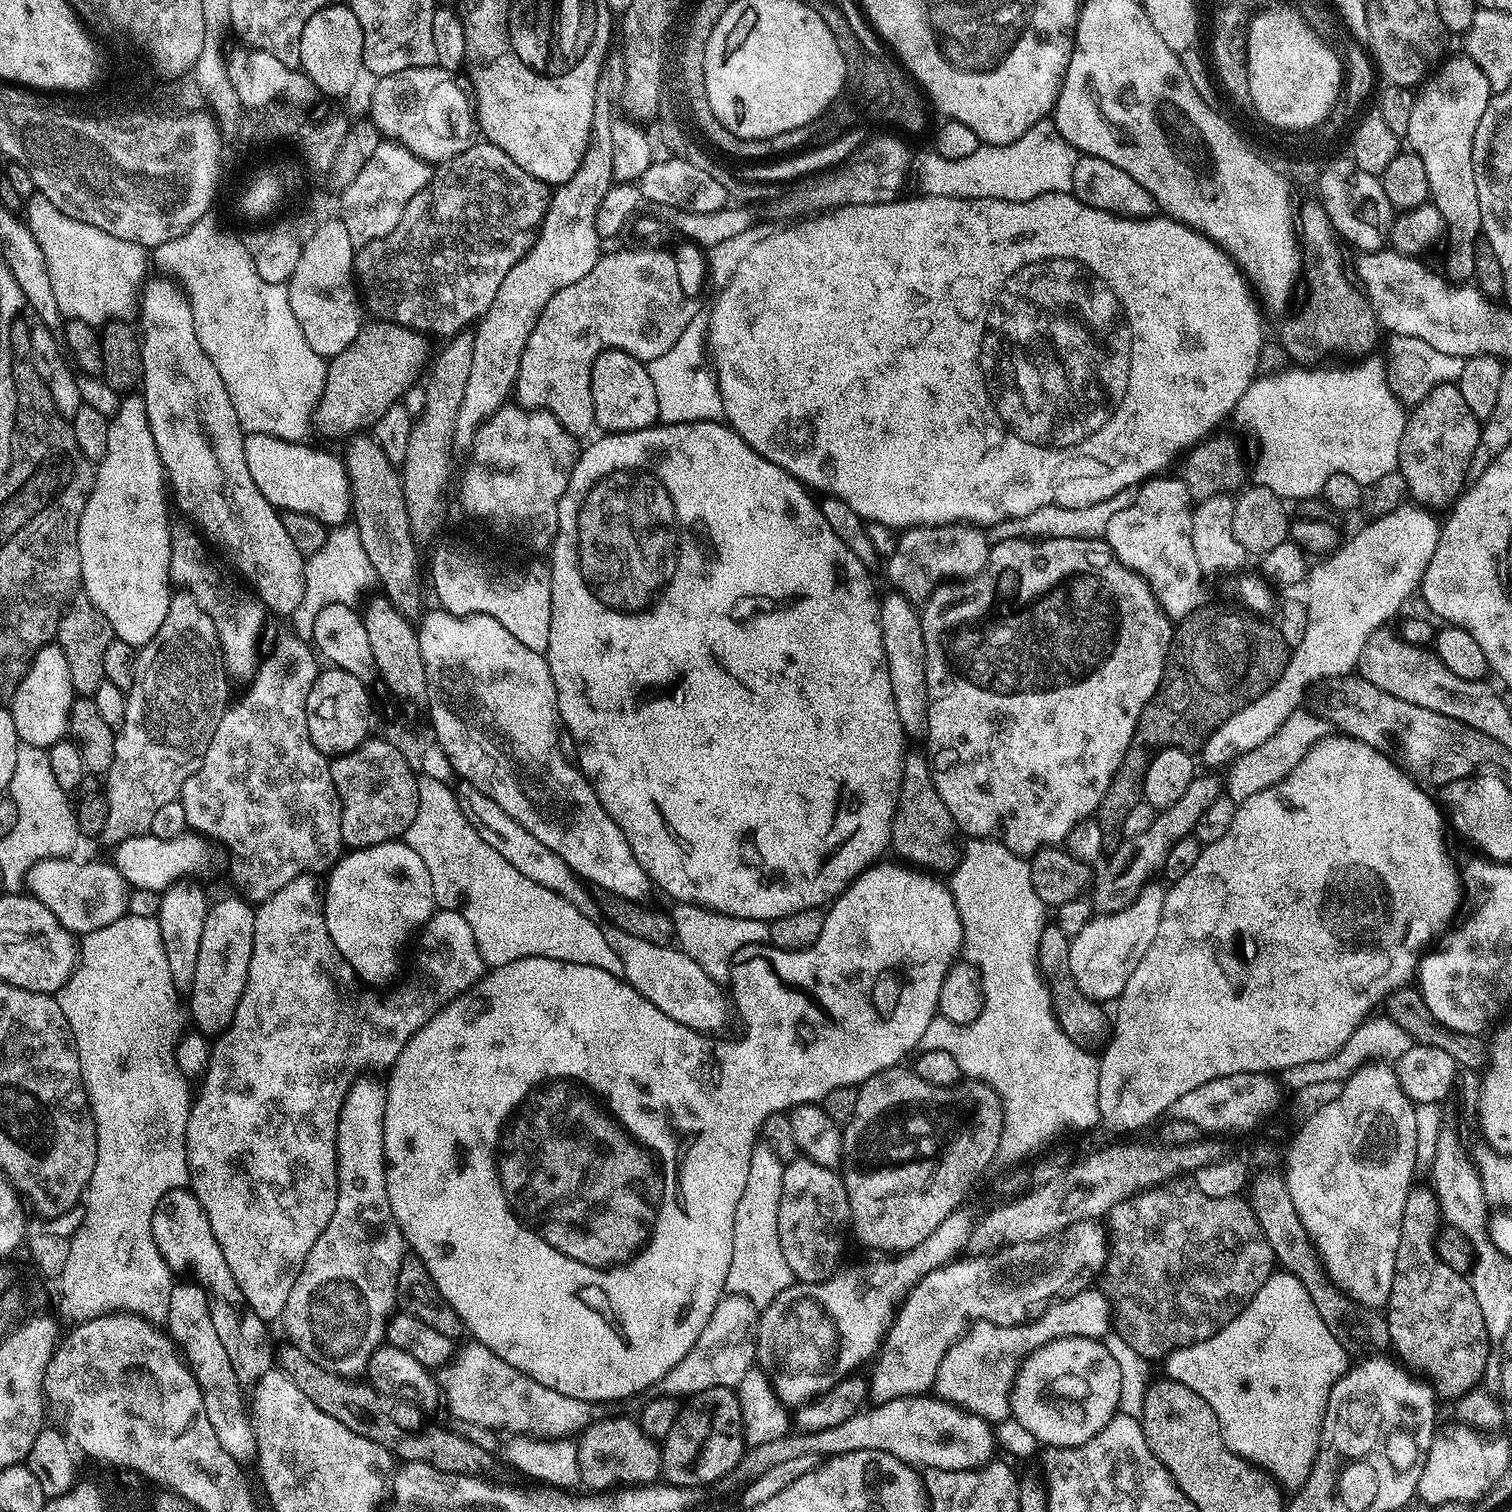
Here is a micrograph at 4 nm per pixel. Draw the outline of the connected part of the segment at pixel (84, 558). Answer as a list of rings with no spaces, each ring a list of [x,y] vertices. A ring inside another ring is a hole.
[[[128,394],[121,408],[108,421],[106,454],[98,461],[96,481],[86,510],[78,526],[78,550],[82,562],[83,595],[110,622],[115,639],[133,646],[143,646],[158,634],[158,626],[166,622],[174,585],[170,574],[170,542],[172,529],[168,520],[168,500],[164,497],[166,471],[154,446],[150,418],[146,414],[143,395]]]

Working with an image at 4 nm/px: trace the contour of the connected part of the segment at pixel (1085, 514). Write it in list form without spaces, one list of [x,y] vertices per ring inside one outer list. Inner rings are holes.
[[[1139,487],[1123,488],[1102,502],[1094,502],[1094,506],[1067,508],[1066,506],[1042,506],[1042,510],[1034,510],[1034,514],[1026,514],[1022,518],[1007,520],[1001,524],[993,524],[987,529],[989,545],[1007,540],[1053,540],[1054,538],[1082,538],[1083,540],[1099,540],[1104,535],[1106,526],[1114,519],[1118,510],[1126,510],[1126,506],[1134,506],[1140,493]]]

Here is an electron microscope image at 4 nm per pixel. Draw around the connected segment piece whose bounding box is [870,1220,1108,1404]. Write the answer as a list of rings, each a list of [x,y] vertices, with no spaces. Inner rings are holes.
[[[1083,1220],[1045,1240],[1012,1244],[1009,1248],[1000,1249],[999,1252],[978,1254],[968,1258],[972,1260],[956,1258],[951,1263],[926,1274],[905,1297],[879,1347],[874,1360],[876,1365],[872,1368],[872,1376],[870,1375],[871,1399],[876,1404],[882,1404],[888,1400],[902,1399],[903,1396],[927,1393],[935,1385],[938,1366],[946,1350],[950,1350],[952,1343],[964,1335],[970,1322],[985,1320],[1002,1326],[1023,1324],[1033,1315],[1032,1308],[1039,1309],[1053,1298],[1067,1293],[1073,1287],[1071,1284],[1083,1272],[1099,1273],[1108,1259],[1108,1243],[1105,1231],[1097,1226],[1096,1220]]]

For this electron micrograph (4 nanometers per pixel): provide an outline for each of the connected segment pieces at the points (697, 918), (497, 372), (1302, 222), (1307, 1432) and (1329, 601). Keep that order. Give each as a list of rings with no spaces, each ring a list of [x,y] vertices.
[[[677,903],[675,907],[676,909],[671,909],[670,912],[675,932],[675,947],[689,955],[718,985],[727,985],[738,950],[755,944],[768,944],[769,921],[734,918],[730,914],[715,912],[712,908],[704,908],[700,904]]]
[[[605,70],[598,78],[592,136],[588,139],[588,149],[578,170],[574,170],[571,178],[552,192],[548,213],[540,224],[532,249],[513,266],[506,278],[502,278],[502,286],[498,286],[494,302],[490,302],[475,325],[474,358],[471,359],[470,378],[467,379],[457,424],[472,424],[472,420],[483,424],[499,408],[505,407],[507,400],[504,399],[514,392],[522,350],[526,350],[526,342],[546,302],[550,302],[558,290],[586,278],[586,274],[590,274],[600,261],[601,238],[596,229],[596,215],[598,206],[602,206],[602,198],[606,198],[614,186],[614,84],[612,88],[610,72]]]
[[[1298,214],[1298,230],[1312,254],[1312,270],[1308,284],[1308,297],[1300,308],[1300,313],[1292,317],[1280,328],[1278,343],[1288,355],[1289,361],[1296,366],[1320,366],[1331,356],[1358,356],[1356,358],[1368,358],[1373,355],[1376,348],[1376,339],[1382,336],[1382,329],[1376,319],[1376,312],[1372,309],[1372,303],[1358,287],[1357,281],[1348,277],[1350,268],[1344,265],[1344,256],[1340,253],[1342,247],[1337,233],[1332,226],[1332,217],[1327,214]]]
[[[1277,1270],[1272,1273],[1272,1277],[1264,1283],[1262,1290],[1258,1290],[1258,1294],[1254,1294],[1254,1298],[1248,1305],[1233,1318],[1226,1326],[1222,1326],[1222,1330],[1218,1330],[1218,1334],[1214,1334],[1210,1338],[1206,1338],[1197,1344],[1191,1344],[1185,1348],[1179,1348],[1170,1353],[1163,1361],[1162,1367],[1165,1368],[1167,1379],[1177,1380],[1186,1386],[1190,1386],[1190,1390],[1194,1390],[1202,1398],[1206,1398],[1206,1402],[1210,1402],[1210,1406],[1214,1410],[1214,1414],[1218,1418],[1218,1426],[1222,1434],[1222,1442],[1236,1456],[1250,1464],[1256,1465],[1257,1468],[1268,1473],[1277,1484],[1285,1489],[1298,1490],[1306,1482],[1306,1478],[1312,1469],[1312,1463],[1316,1457],[1316,1451],[1320,1445],[1320,1427],[1324,1421],[1324,1411],[1328,1405],[1330,1398],[1330,1390],[1338,1382],[1338,1378],[1342,1378],[1350,1367],[1350,1357],[1348,1353],[1342,1350],[1342,1346],[1338,1346],[1338,1342],[1334,1338],[1334,1334],[1330,1334],[1330,1330],[1326,1330],[1326,1322],[1322,1322],[1322,1318],[1318,1314],[1318,1310],[1314,1306],[1314,1302],[1310,1298],[1310,1294],[1306,1290],[1306,1286],[1302,1286],[1302,1282],[1292,1273],[1283,1270]]]
[[[1405,502],[1390,514],[1369,519],[1369,524],[1348,536],[1337,551],[1311,565],[1306,577],[1309,625],[1302,642],[1291,649],[1286,670],[1282,670],[1278,682],[1262,698],[1254,698],[1238,714],[1230,714],[1210,734],[1202,749],[1205,762],[1212,767],[1209,769],[1223,769],[1242,754],[1250,754],[1250,750],[1262,746],[1305,703],[1304,688],[1318,680],[1328,682],[1357,671],[1366,642],[1389,623],[1388,619],[1404,603],[1405,607],[1413,599],[1420,587],[1426,566],[1434,558],[1442,527],[1441,521],[1432,516],[1435,515],[1429,509]]]

